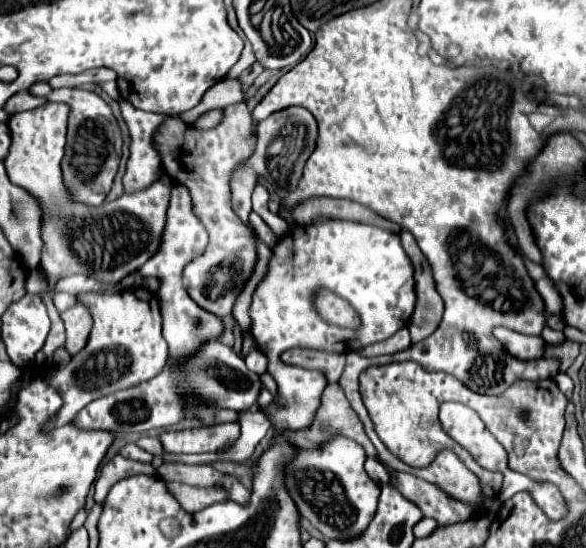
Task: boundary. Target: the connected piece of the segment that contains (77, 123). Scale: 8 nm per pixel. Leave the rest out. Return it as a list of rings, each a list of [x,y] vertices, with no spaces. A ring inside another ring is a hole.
[[[38,82],[38,84],[30,86],[30,94],[44,96],[48,102],[68,102],[70,104],[72,110],[70,110],[70,118],[68,118],[68,142],[66,142],[66,154],[62,158],[64,186],[74,202],[80,202],[86,206],[100,206],[112,188],[112,180],[116,176],[116,170],[120,164],[120,152],[122,152],[122,132],[120,132],[118,120],[114,118],[110,106],[92,90],[52,88],[48,82]]]

